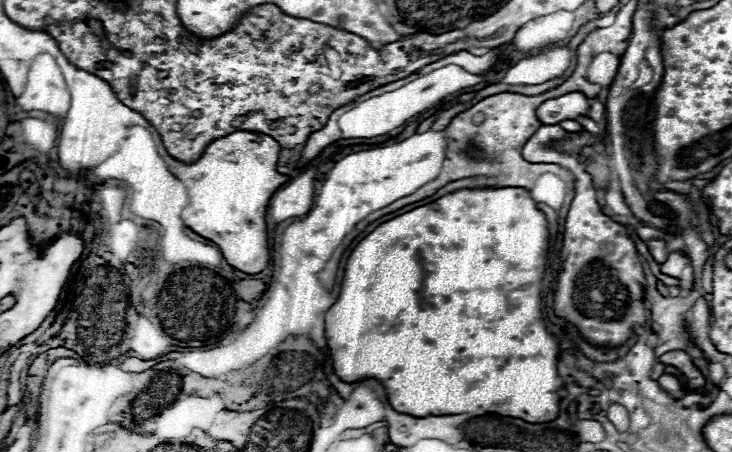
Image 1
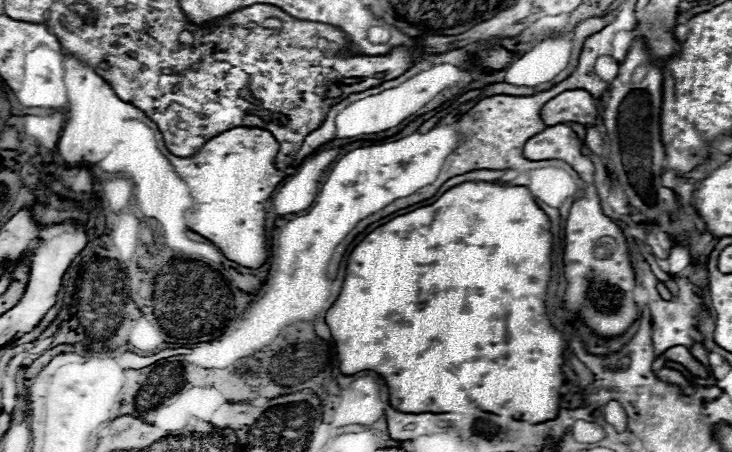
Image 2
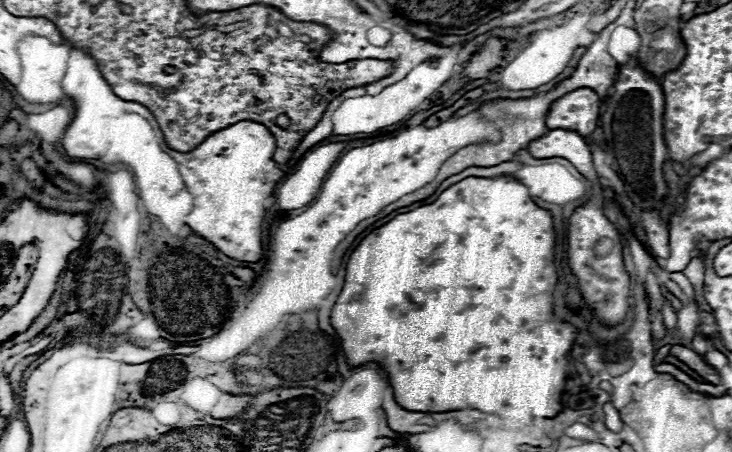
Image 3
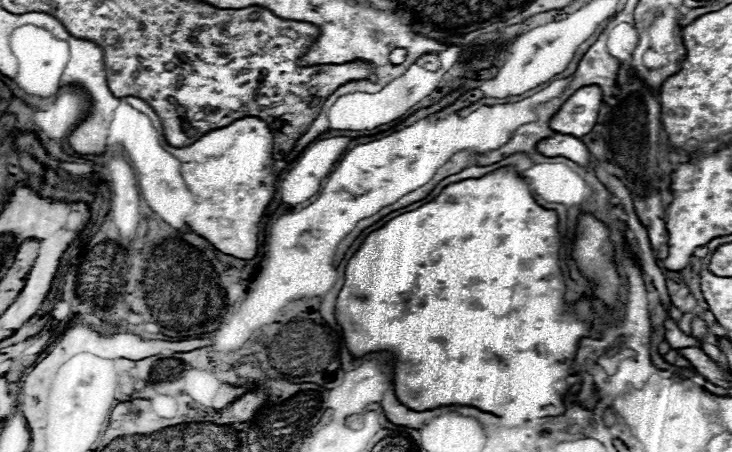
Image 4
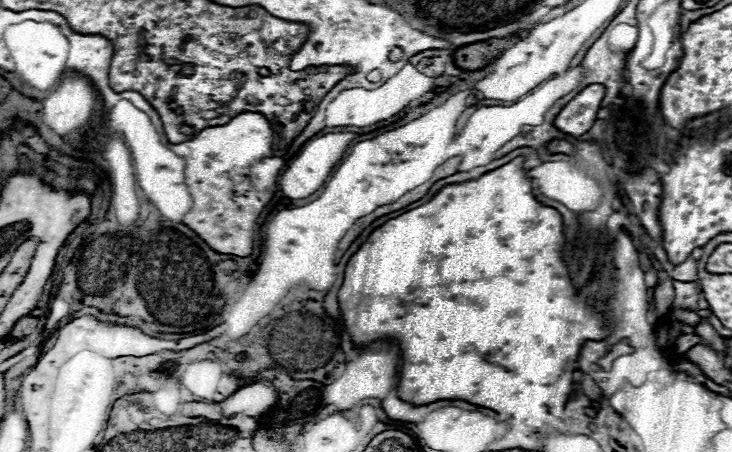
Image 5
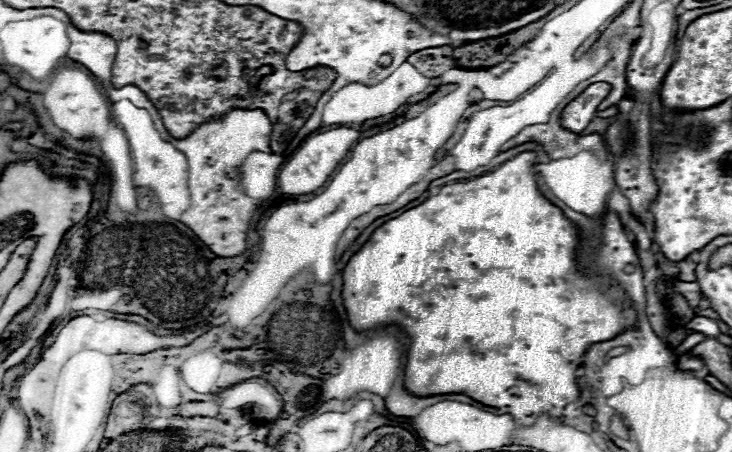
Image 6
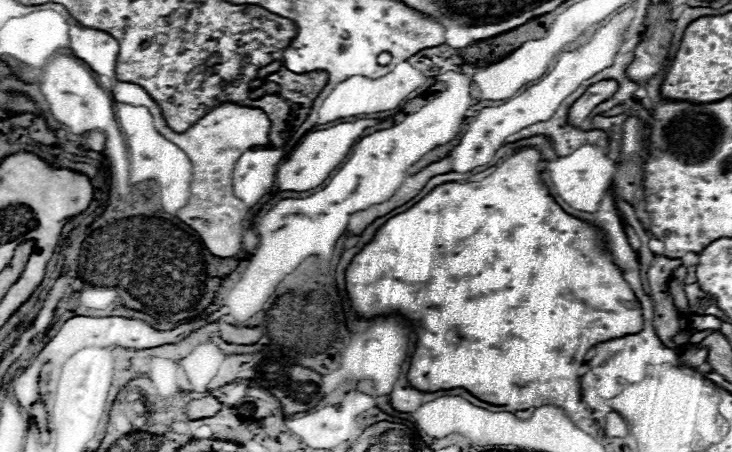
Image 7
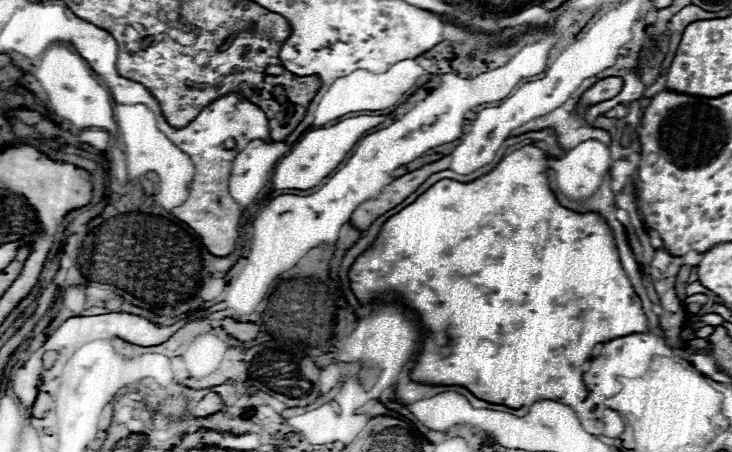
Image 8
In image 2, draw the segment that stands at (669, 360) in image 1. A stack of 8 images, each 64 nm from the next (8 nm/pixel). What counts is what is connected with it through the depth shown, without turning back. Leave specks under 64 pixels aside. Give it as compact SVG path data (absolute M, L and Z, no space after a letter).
M674 346L674 348L666 350L666 352L664 352L664 358L682 364L690 374L694 374L694 376L698 376L698 378L706 378L706 376L708 376L706 368L704 368L704 366L690 354L690 350L684 348L684 346Z

